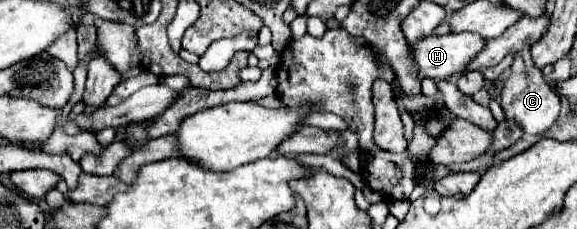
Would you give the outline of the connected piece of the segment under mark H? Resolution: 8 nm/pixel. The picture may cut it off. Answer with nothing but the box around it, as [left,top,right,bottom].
[410,32,484,80]

